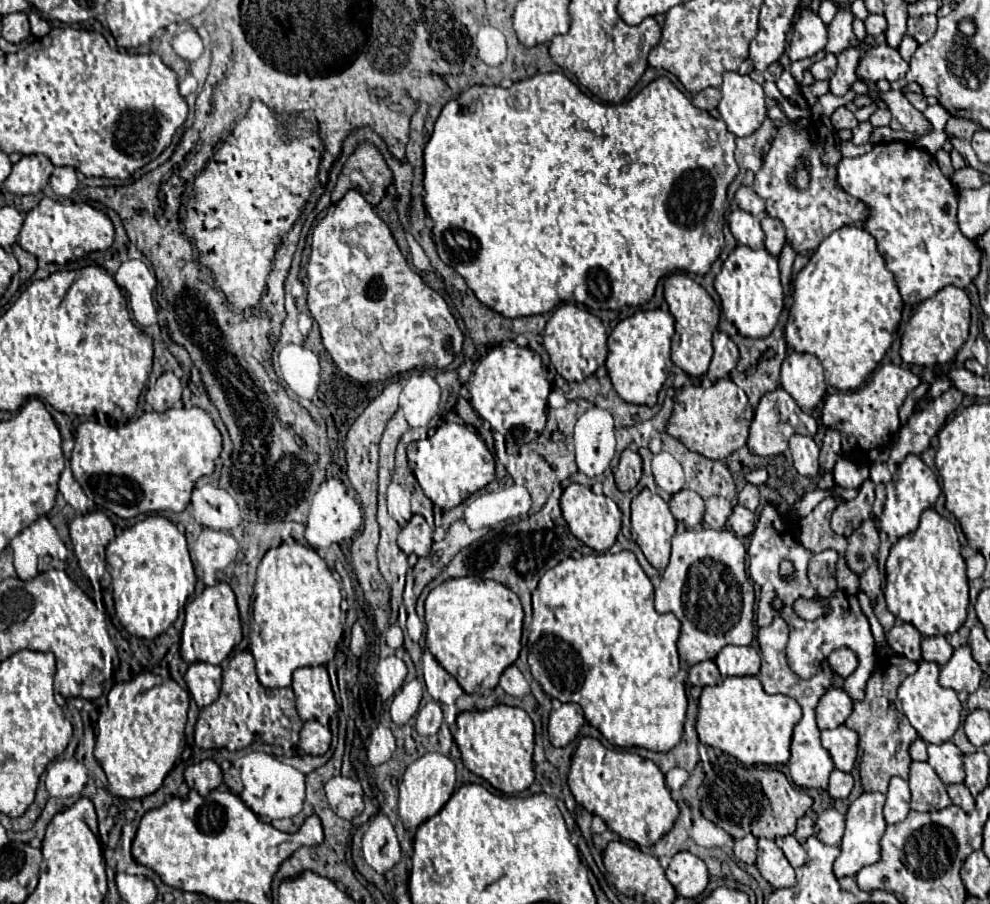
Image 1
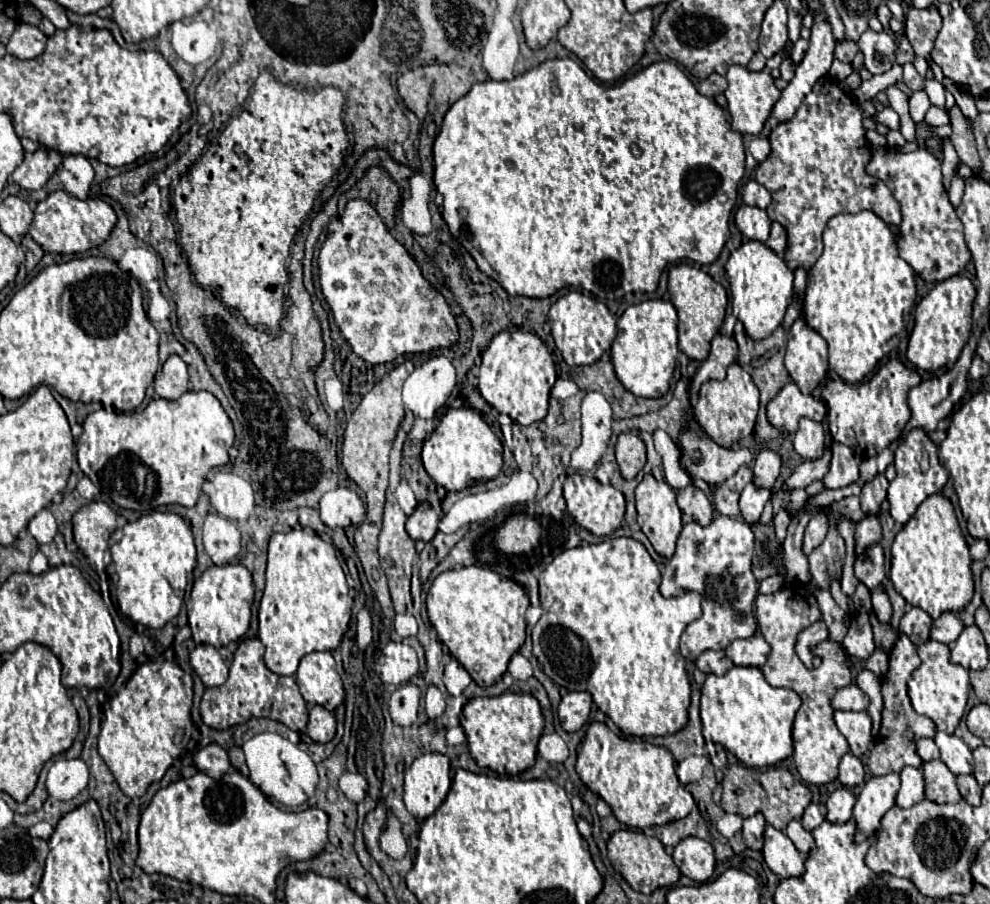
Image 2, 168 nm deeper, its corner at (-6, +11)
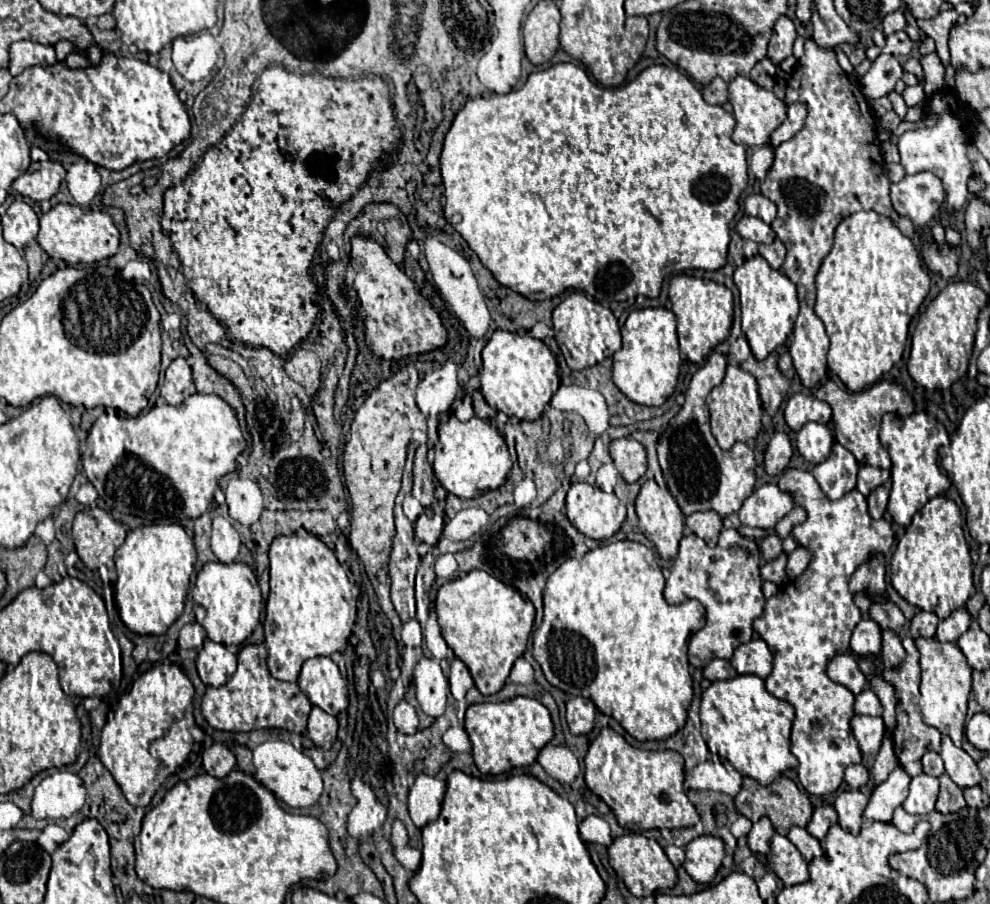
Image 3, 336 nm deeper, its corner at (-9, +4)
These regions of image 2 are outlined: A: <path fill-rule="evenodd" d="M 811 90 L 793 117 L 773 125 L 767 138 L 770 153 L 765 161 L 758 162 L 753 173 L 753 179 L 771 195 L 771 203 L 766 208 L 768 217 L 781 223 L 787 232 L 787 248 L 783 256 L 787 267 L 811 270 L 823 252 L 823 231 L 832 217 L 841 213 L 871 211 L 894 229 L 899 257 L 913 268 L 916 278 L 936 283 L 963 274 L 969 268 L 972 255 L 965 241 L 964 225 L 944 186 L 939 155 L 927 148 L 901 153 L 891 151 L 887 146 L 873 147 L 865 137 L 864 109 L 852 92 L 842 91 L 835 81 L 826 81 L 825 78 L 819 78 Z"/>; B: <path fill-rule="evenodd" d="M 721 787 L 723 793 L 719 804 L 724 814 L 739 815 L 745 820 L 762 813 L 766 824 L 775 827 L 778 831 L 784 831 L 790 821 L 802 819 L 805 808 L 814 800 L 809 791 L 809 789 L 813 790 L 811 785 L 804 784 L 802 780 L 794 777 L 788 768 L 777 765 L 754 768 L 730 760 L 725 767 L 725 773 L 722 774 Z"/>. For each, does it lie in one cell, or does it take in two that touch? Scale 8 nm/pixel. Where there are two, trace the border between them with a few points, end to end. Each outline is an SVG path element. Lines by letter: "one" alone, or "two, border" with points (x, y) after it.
A: two, border (872, 146), (864, 170), (870, 176), (878, 178), (895, 199), (901, 217), (894, 229)
B: one

